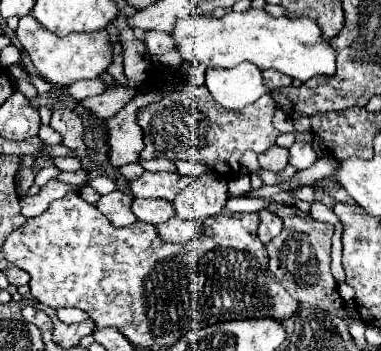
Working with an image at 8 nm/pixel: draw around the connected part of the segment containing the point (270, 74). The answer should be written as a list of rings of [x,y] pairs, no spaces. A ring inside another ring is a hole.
[[[265,70],[265,72],[263,72],[263,80],[265,80],[267,90],[291,86],[291,78],[285,76],[285,74],[281,74],[281,72],[277,72],[277,70]]]

